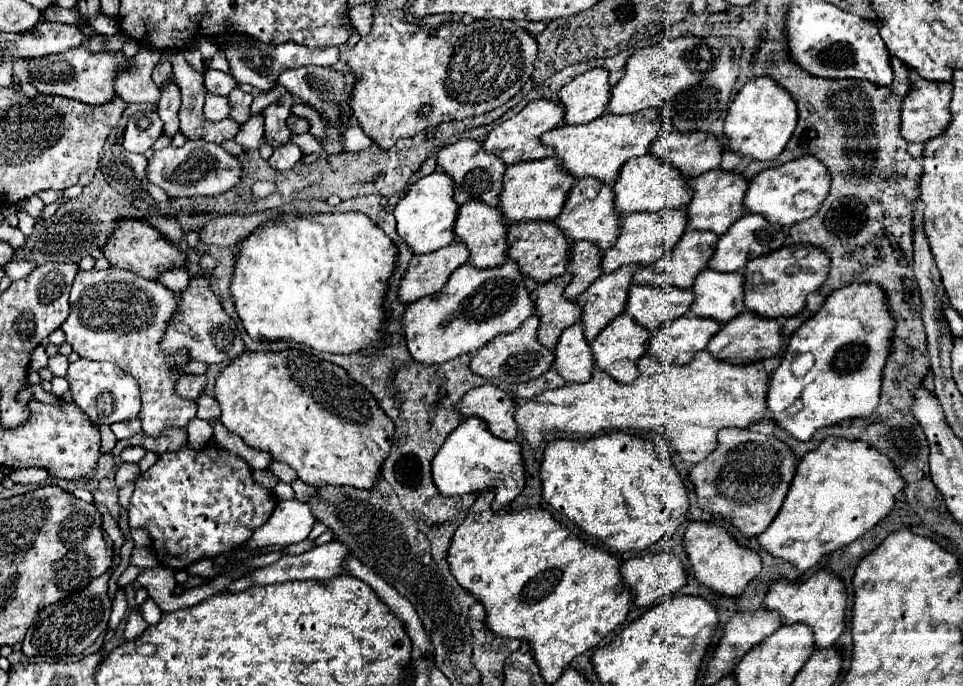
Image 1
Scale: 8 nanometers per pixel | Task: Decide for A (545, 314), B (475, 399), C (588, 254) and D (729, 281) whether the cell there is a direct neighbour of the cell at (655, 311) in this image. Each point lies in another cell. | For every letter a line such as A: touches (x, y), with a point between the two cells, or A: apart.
A: apart
B: apart
C: apart
D: touches (692, 300)

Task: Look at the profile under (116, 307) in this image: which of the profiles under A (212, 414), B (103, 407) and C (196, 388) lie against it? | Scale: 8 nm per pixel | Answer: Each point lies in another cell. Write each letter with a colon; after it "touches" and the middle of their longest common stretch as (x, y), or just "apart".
A: touches (196, 408)
B: touches (125, 372)
C: touches (178, 394)

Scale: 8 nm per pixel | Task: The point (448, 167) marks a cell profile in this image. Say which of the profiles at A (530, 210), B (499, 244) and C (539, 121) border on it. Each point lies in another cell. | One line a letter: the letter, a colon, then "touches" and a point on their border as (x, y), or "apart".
A: touches (501, 186)
B: touches (481, 202)
C: touches (493, 154)

